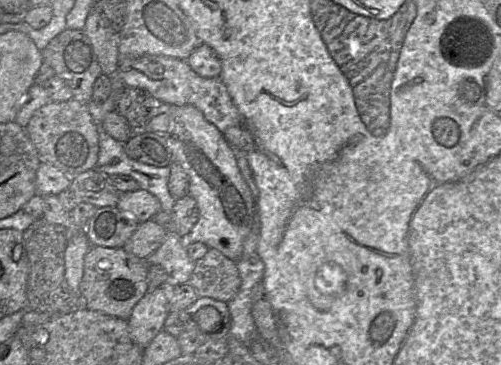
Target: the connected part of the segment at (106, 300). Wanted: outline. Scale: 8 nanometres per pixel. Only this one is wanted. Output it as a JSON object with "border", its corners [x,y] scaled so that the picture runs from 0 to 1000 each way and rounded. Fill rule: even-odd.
{"border":[[[182,674],[168,704],[160,805],[168,838],[240,874],[255,877],[275,825],[293,803],[297,729],[246,679]]]}

